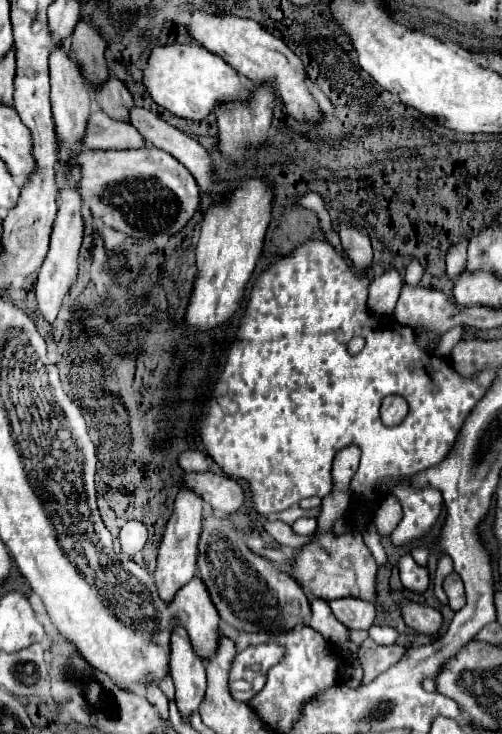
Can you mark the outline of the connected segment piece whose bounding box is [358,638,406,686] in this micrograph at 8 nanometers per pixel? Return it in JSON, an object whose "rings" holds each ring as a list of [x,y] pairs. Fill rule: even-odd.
{"rings":[[[366,640],[360,650],[358,650],[358,660],[362,664],[364,676],[360,686],[372,682],[378,674],[382,674],[384,670],[388,670],[394,662],[400,660],[400,656],[406,652],[406,648],[402,644],[390,644],[390,646],[380,646],[374,640]]]}

